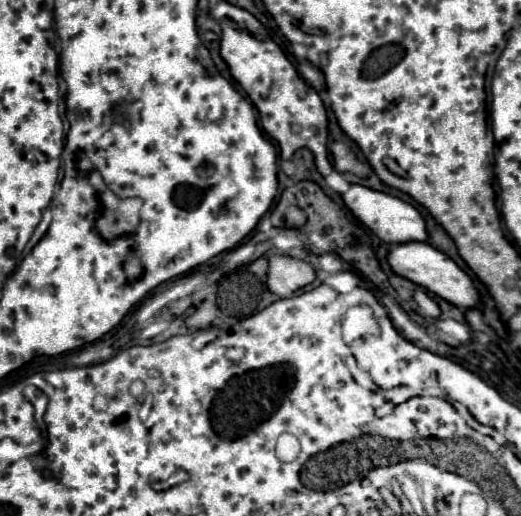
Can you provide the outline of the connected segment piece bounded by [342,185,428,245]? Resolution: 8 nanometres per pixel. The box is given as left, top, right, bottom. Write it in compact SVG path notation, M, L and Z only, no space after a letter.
M350 185L350 189L342 195L342 199L350 207L350 211L388 245L412 243L412 241L420 241L420 243L428 241L428 231L426 231L424 217L410 203L406 203L406 201L394 197L394 195L374 191L374 189L362 187L362 185Z

